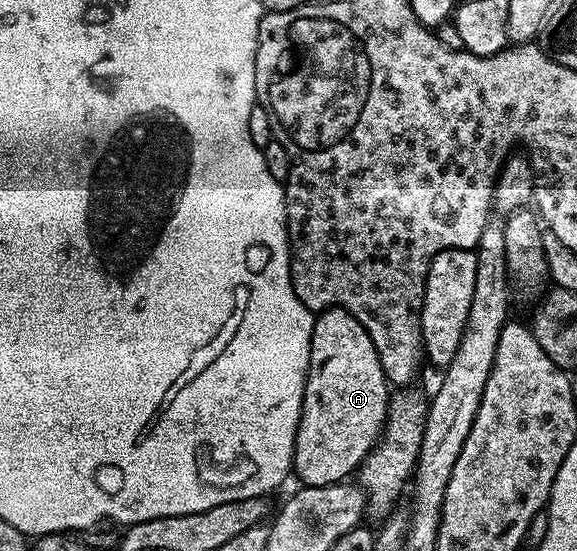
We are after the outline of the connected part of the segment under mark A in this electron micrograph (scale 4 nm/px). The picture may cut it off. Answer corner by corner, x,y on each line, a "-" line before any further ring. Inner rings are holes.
328,307
325,311
317,312
312,329
310,368
306,374
300,425
294,446
292,471
296,479
298,475
299,484
308,487
327,487
349,480
382,438
391,396
392,391
380,365
376,345
372,337
368,337
364,325
360,325
360,321
356,321
356,317
343,307

